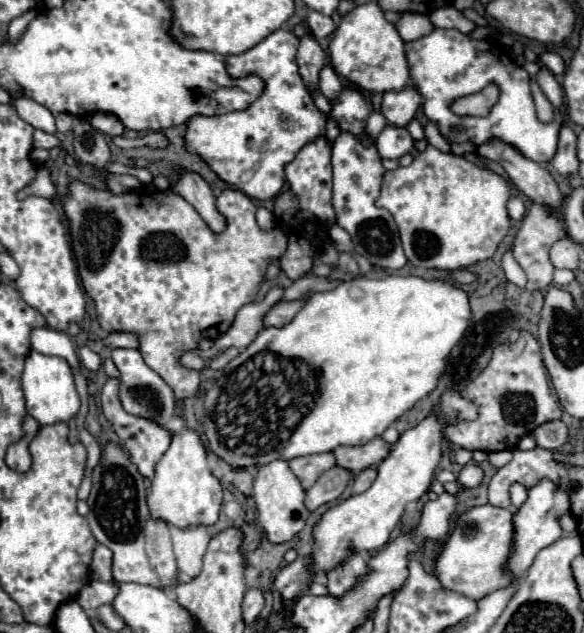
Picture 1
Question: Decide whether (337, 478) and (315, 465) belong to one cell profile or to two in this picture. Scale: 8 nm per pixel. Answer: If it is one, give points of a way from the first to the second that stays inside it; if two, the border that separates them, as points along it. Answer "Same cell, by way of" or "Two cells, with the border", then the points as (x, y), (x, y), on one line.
Two cells, with the border (306, 490), (310, 489), (317, 482), (317, 479), (321, 475), (323, 475), (323, 473), (326, 473), (329, 469), (331, 469), (331, 467), (336, 466)

